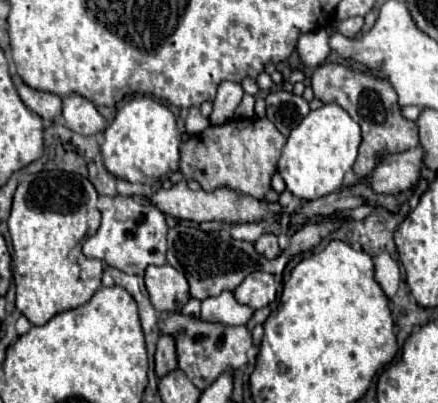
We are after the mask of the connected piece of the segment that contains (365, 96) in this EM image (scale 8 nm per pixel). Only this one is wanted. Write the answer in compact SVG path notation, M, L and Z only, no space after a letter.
M321 63L311 75L311 87L317 99L321 99L323 103L341 105L361 125L363 141L359 145L359 157L353 165L357 179L369 177L377 167L377 163L385 159L385 155L403 153L419 145L417 123L403 117L393 85L387 79L371 75L369 69L363 69L361 73L351 73L347 65Z

